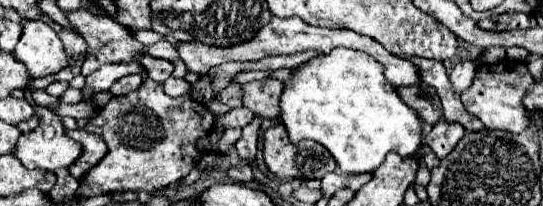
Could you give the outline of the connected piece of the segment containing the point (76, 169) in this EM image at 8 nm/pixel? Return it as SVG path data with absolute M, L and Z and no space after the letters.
M83 129L67 131L67 135L69 135L71 139L75 139L75 141L83 147L81 157L69 167L69 173L71 173L75 179L81 179L95 163L99 163L99 159L105 157L107 147L105 147L105 141L103 141L99 135L91 135L91 133L83 131Z

